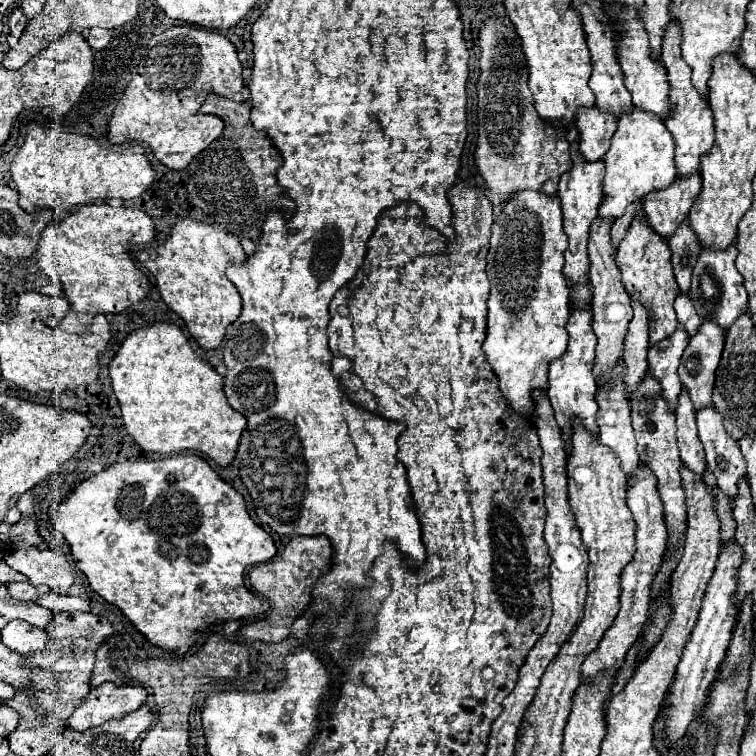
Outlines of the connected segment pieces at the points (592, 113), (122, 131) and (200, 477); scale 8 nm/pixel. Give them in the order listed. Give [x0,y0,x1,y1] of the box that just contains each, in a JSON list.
[[576,106,616,160],[108,26,242,170],[52,454,276,656]]

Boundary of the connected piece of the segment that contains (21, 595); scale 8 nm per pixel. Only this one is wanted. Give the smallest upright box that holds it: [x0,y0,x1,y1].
[6,582,44,600]

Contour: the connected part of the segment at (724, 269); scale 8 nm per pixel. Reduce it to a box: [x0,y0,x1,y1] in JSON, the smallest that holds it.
[690,244,748,330]

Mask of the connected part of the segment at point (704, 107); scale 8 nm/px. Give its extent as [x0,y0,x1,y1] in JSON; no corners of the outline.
[660,22,714,176]

